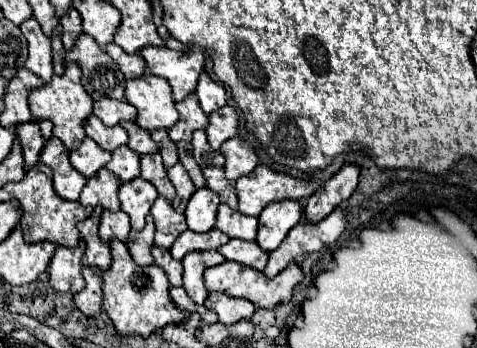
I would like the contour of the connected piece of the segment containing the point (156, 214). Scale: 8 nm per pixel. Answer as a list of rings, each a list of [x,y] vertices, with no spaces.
[[[157,198],[151,206],[151,216],[155,220],[155,246],[169,248],[181,232],[187,230],[187,222],[183,214],[177,214],[165,198]]]

